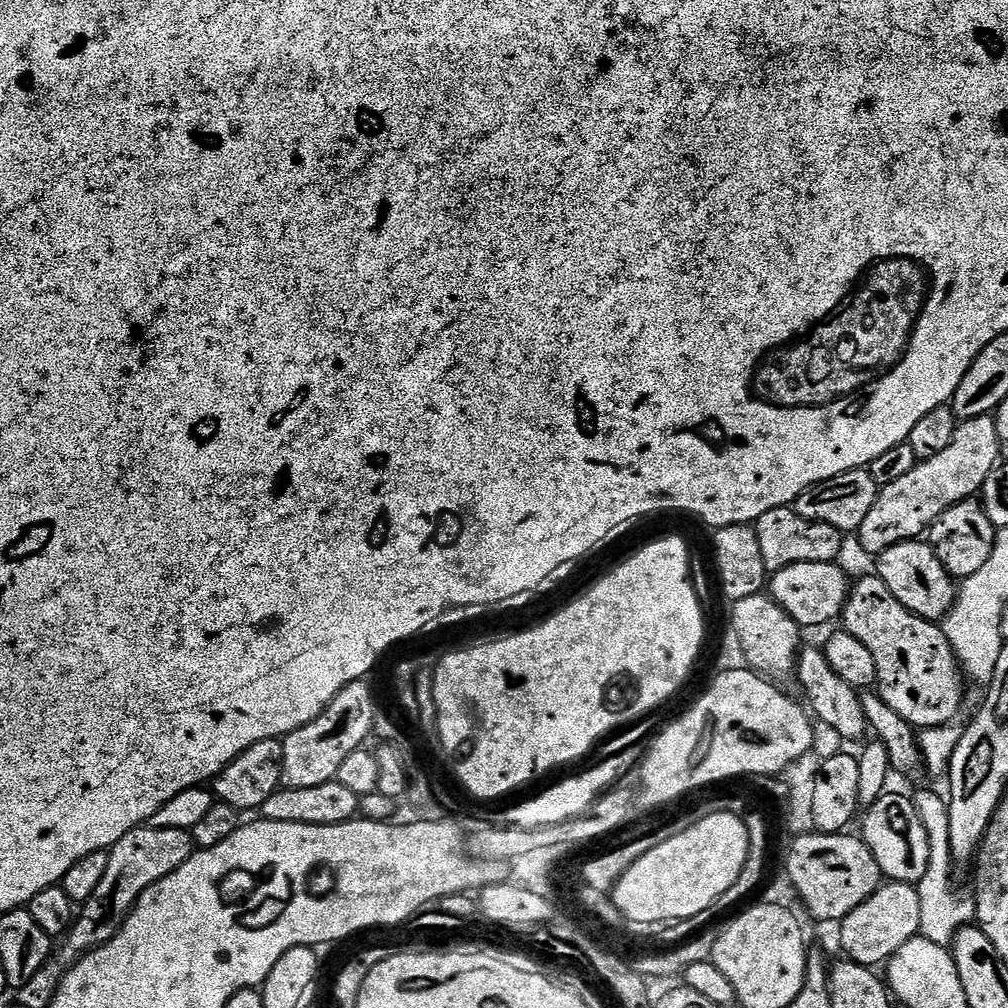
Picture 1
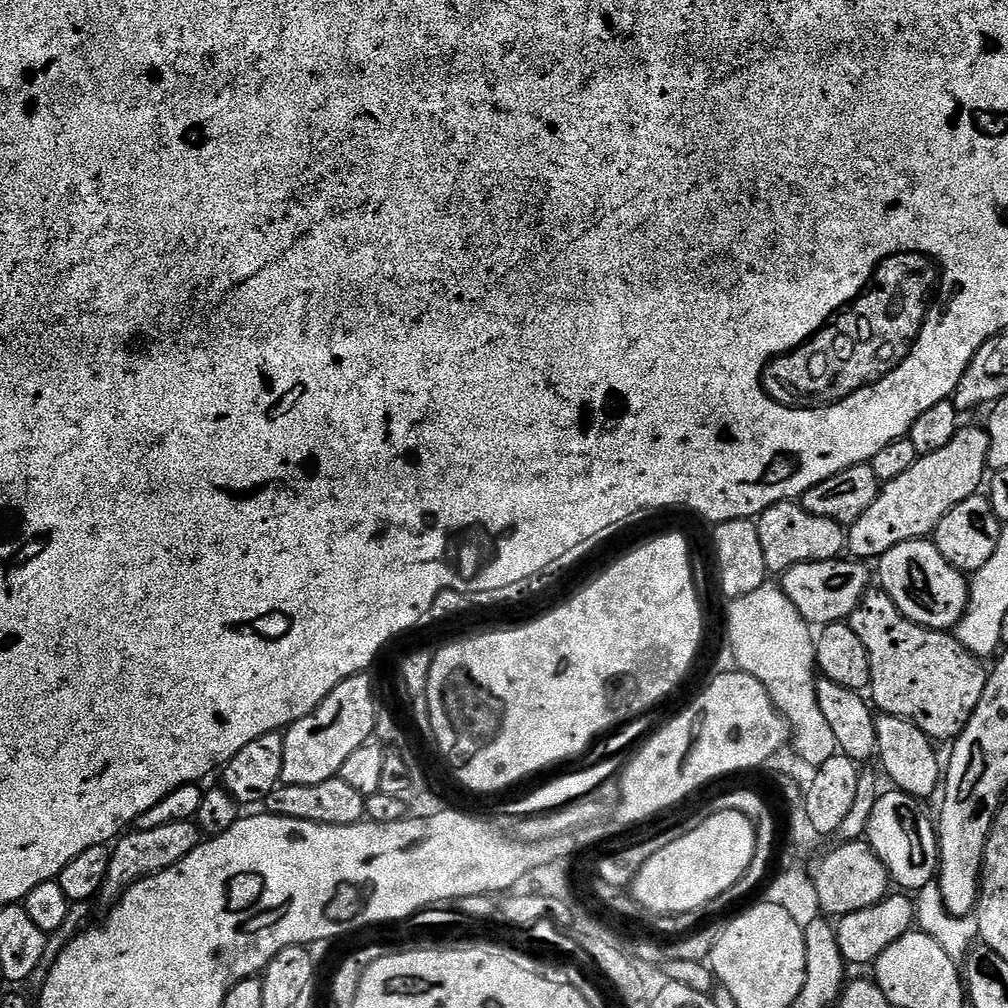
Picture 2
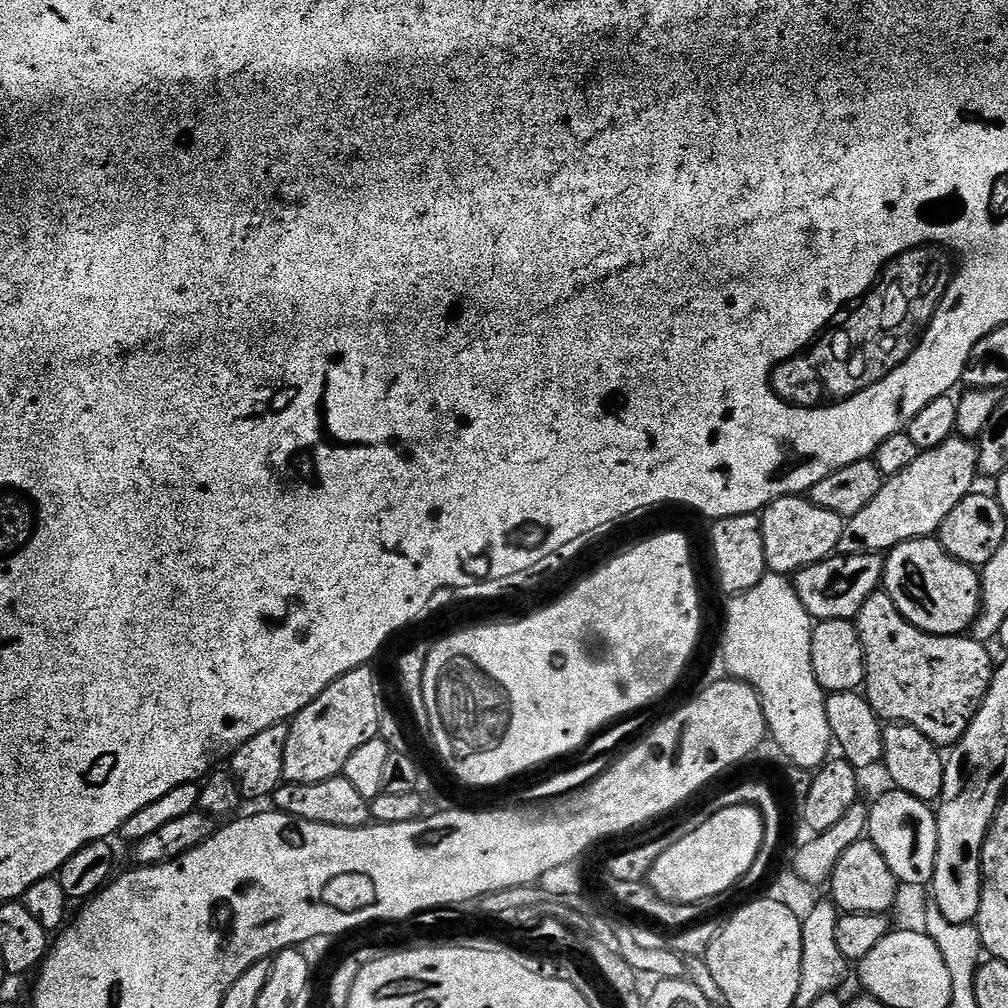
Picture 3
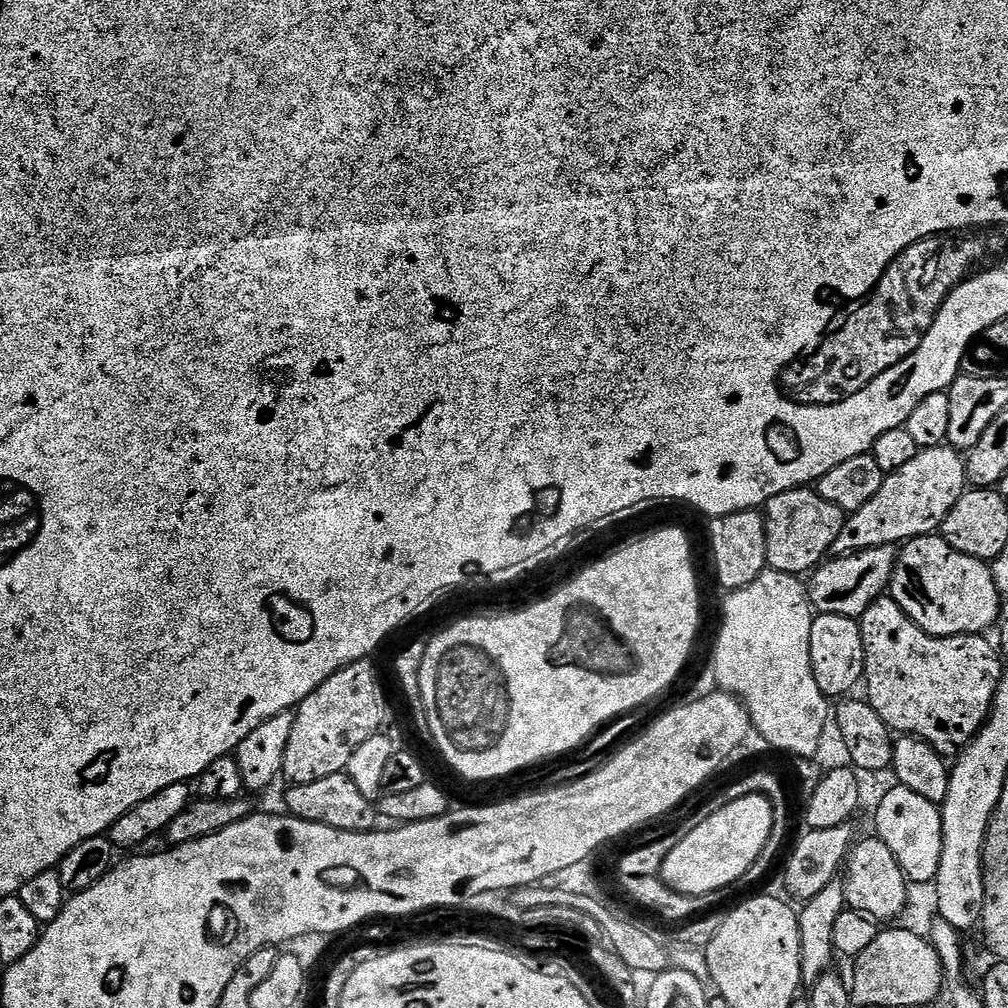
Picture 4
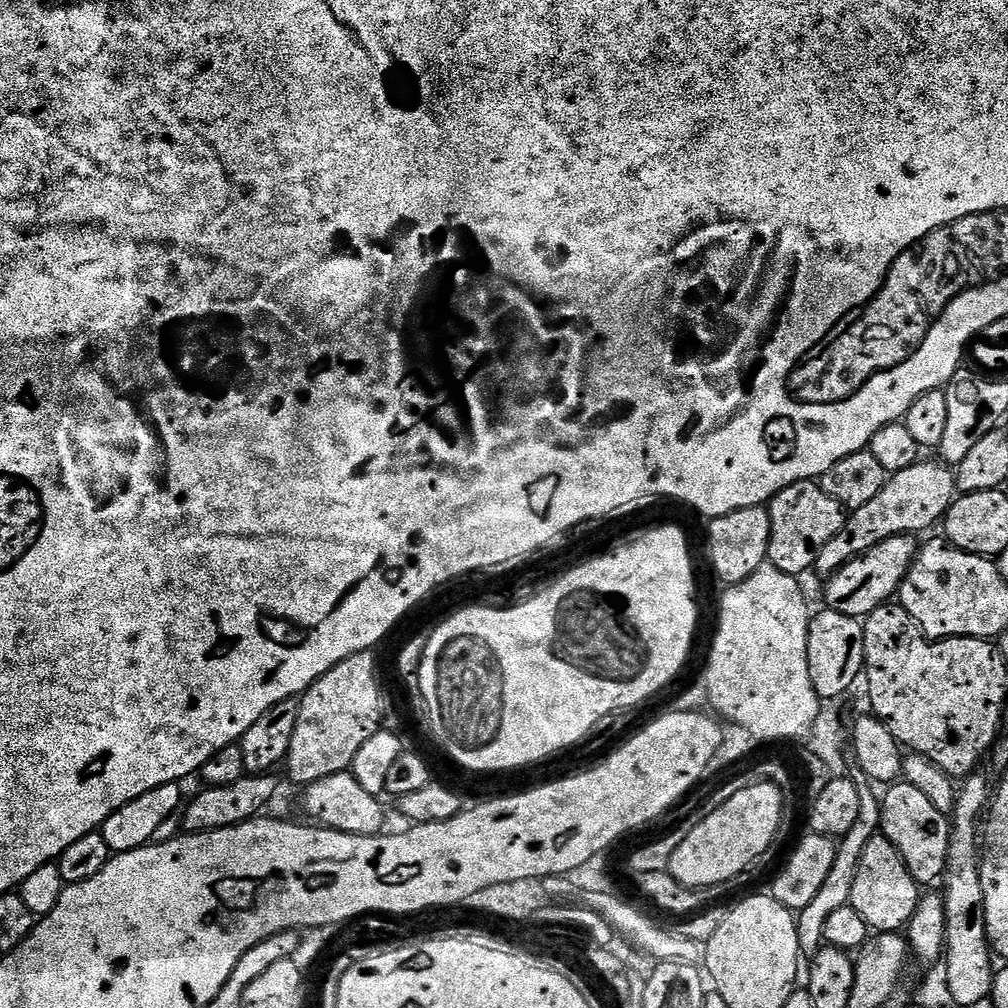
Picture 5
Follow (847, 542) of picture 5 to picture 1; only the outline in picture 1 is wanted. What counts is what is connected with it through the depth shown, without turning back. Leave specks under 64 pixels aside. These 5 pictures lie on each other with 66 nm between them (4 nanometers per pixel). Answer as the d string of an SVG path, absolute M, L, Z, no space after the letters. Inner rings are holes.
M987 415L963 421L942 454L919 461L910 474L879 489L870 514L858 529L861 550L876 558L890 546L923 537L943 512L958 502L973 499L1001 460L995 419Z

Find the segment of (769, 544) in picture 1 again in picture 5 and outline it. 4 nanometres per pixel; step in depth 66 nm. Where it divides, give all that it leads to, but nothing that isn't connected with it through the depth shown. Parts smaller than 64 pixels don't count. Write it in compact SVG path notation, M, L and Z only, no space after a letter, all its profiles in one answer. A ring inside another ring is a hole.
M803 480L786 486L772 497L766 511L770 536L767 563L797 578L803 577L803 572L811 573L815 569L822 546L848 525L849 517L844 504L838 502L838 498L830 498L816 480Z

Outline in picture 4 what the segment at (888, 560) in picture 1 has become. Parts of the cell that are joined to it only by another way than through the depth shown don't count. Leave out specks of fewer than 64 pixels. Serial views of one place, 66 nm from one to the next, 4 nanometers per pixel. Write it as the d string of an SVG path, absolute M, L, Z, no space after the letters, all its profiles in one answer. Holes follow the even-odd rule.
M939 534L915 536L899 549L890 595L911 620L931 636L984 634L1002 616L1002 597L991 567L983 560L954 550Z

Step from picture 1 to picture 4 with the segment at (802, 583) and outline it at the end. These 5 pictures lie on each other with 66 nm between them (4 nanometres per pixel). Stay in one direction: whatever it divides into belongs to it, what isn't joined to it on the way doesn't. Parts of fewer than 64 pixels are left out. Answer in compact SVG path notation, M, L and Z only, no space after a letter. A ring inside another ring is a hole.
M893 545L867 548L821 563L807 581L808 598L817 613L858 618L877 598L889 591L898 552Z

